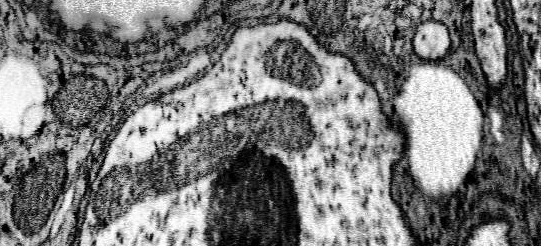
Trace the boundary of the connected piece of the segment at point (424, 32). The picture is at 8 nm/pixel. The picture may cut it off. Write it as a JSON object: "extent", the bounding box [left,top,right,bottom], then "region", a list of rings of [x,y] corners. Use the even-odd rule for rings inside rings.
{"extent":[413,21,451,61],"region":[[[437,21],[419,23],[415,39],[413,39],[413,49],[421,59],[427,59],[427,61],[443,59],[451,49],[447,27]]]}

